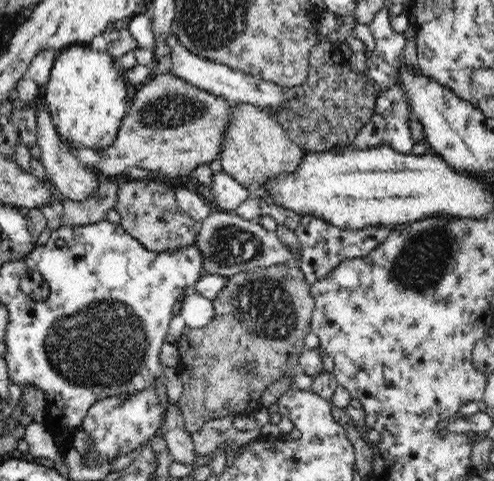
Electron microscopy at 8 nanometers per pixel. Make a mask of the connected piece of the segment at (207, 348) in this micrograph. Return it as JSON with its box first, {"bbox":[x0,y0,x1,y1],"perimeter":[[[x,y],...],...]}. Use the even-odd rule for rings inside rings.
{"bbox":[175,264,315,433],"perimeter":[[[271,264],[267,267],[256,267],[247,271],[241,270],[239,273],[232,275],[226,281],[227,285],[222,289],[221,293],[217,298],[212,300],[214,307],[214,316],[211,321],[203,327],[190,328],[186,326],[181,337],[175,342],[180,355],[179,362],[179,375],[182,379],[182,392],[178,399],[177,406],[180,409],[181,415],[183,416],[183,423],[185,429],[190,433],[195,433],[204,423],[209,420],[229,416],[235,418],[238,415],[245,413],[254,413],[261,406],[260,399],[264,394],[263,391],[271,385],[271,381],[275,381],[275,377],[279,377],[279,373],[291,373],[291,378],[294,378],[300,373],[299,357],[301,353],[306,349],[305,337],[312,331],[312,313],[315,309],[315,302],[313,294],[311,293],[311,284],[306,280],[305,274],[299,267],[293,267],[287,264]],[[243,361],[255,361],[254,372],[251,373],[251,377],[247,377],[247,373],[243,373]]]}

